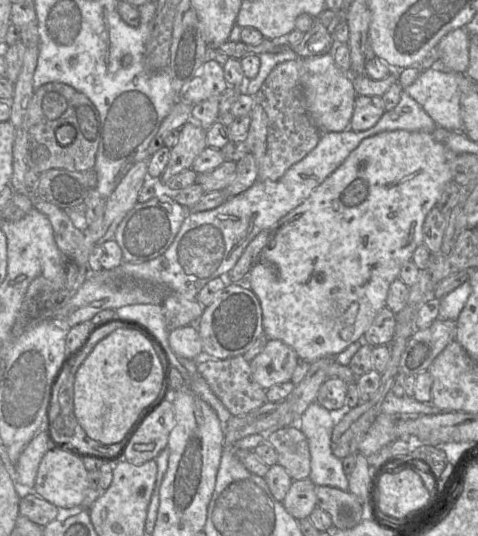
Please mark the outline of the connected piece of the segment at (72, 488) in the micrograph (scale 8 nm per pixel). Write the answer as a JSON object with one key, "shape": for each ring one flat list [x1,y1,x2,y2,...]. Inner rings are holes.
{"shape":[[52,448,43,456,33,492,60,510,79,507,87,494,88,470,75,454]]}

